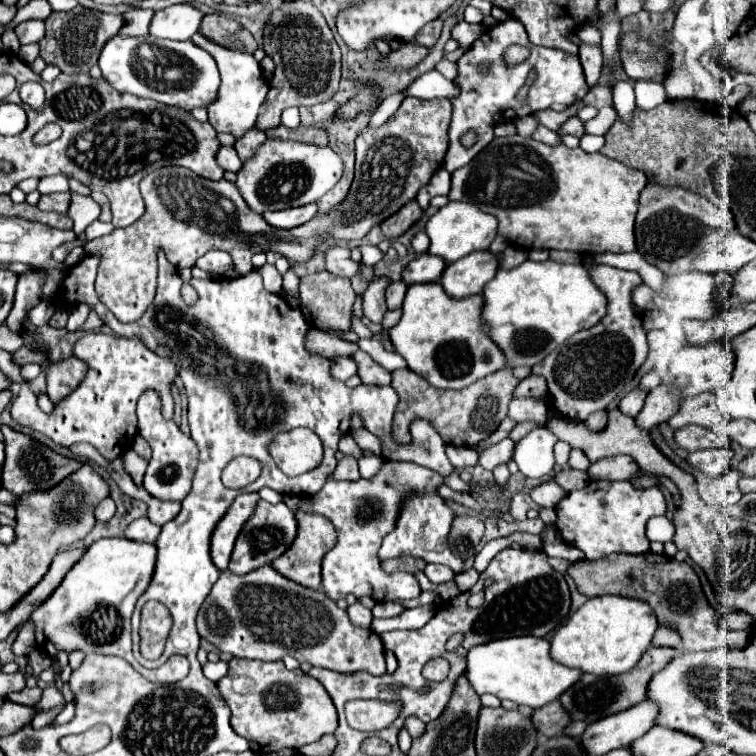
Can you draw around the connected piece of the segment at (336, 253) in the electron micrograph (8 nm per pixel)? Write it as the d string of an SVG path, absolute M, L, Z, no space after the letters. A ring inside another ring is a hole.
M330 246L324 256L324 262L326 262L328 272L338 274L338 276L346 276L346 278L352 278L360 266L358 262L350 260L350 250L342 248L342 246Z

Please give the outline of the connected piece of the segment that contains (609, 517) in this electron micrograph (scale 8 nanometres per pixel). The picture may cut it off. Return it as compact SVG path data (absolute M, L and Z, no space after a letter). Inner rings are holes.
M596 480L584 490L574 490L562 498L556 506L556 514L556 526L564 542L580 548L588 560L608 558L610 554L646 554L650 552L646 522L652 516L666 514L666 500L658 488L636 490L628 480Z

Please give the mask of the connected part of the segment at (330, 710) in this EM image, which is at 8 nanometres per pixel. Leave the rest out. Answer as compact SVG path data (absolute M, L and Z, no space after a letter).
M232 658L228 674L216 686L232 710L234 732L262 752L276 752L284 746L300 748L338 728L336 708L322 684L300 668L288 670L284 662Z

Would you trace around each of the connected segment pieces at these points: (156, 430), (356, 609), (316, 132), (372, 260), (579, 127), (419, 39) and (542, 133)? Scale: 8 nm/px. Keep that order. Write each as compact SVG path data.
M144 392L138 400L138 434L148 440L152 448L152 458L148 462L148 470L144 476L144 488L150 496L158 500L180 502L190 492L194 468L198 464L198 448L194 440L180 432L180 428L172 420L164 420L162 416L162 400L158 392Z
M362 604L348 606L348 616L350 616L350 620L352 620L354 626L358 626L358 628L370 628L372 612L368 608L364 608Z
M278 126L272 130L266 130L266 136L276 136L276 138L284 138L284 140L300 140L306 144L320 144L320 146L326 146L326 142L328 142L326 132L322 128L314 128L314 126L298 126L296 130Z
M365 245L365 246L361 246L359 249L362 255L361 261L369 266L374 266L384 256L377 246Z
M572 116L572 118L568 118L568 120L560 126L558 134L560 134L560 136L572 134L572 136L576 136L576 138L582 138L582 136L584 136L584 124L582 124L582 120L578 120L576 116Z
M432 20L428 22L424 28L420 28L420 32L408 40L408 44L420 44L420 46L434 46L438 36L440 36L440 30L442 30L442 20Z
M538 126L536 132L532 134L532 138L534 138L534 140L540 140L540 142L544 142L544 144L548 144L548 146L558 146L558 144L562 142L560 136L556 136L556 132L552 132L552 130L544 128L544 126Z

